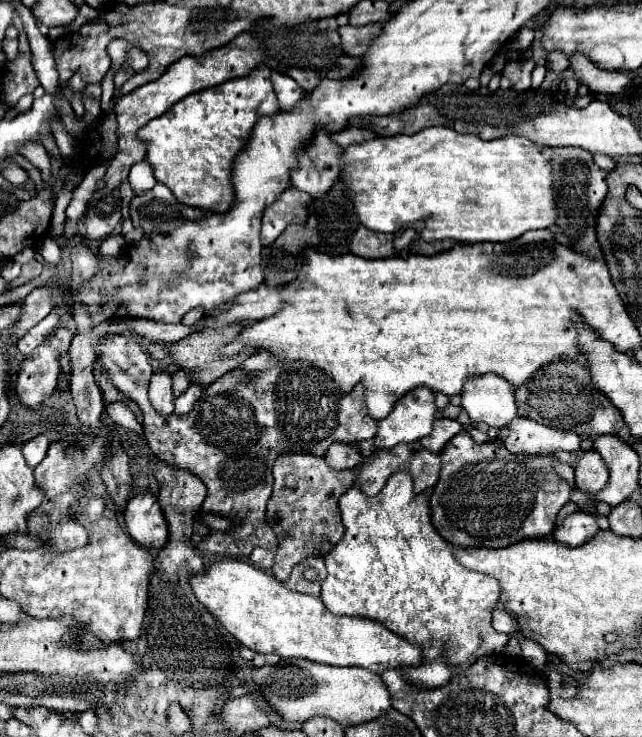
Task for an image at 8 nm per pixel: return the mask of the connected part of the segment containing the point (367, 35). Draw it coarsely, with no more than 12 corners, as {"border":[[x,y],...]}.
{"border":[[381,24],[339,26],[345,54],[361,57]]}

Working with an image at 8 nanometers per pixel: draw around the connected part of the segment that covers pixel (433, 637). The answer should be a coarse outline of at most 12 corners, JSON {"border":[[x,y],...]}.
{"border":[[409,472],[339,498],[321,600],[423,648],[425,688],[499,652],[497,580]]}

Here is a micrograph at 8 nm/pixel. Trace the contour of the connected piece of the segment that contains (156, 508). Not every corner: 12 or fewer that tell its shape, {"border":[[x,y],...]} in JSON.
{"border":[[151,492],[129,498],[125,526],[147,548],[161,548],[167,522]]}

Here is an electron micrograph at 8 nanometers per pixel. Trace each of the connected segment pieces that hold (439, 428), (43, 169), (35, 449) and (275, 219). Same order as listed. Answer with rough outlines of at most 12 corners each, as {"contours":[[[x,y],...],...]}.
{"contours":[[[439,418],[433,432],[421,440],[429,452],[439,454],[443,446],[463,428],[457,420]],[[30,142],[19,153],[39,169],[44,183],[51,162],[43,145]],[[45,434],[25,442],[23,456],[31,468],[45,458],[49,438]],[[283,190],[263,210],[263,246],[305,222],[309,194]]]}

